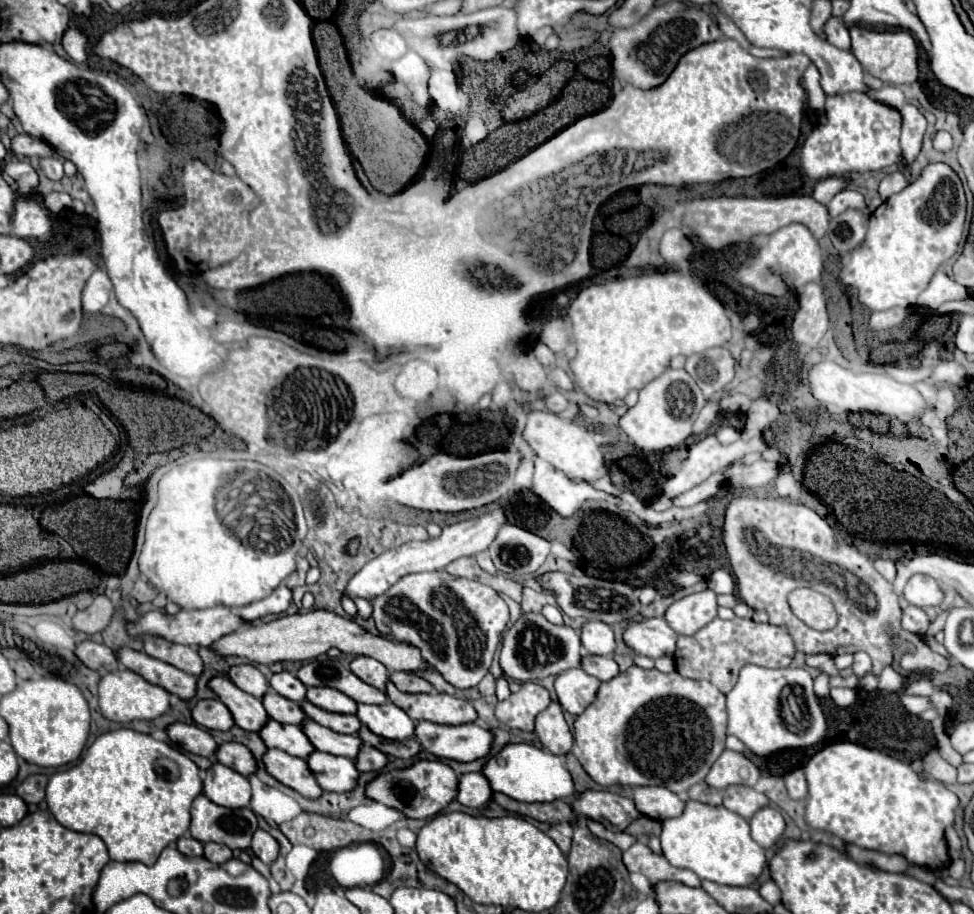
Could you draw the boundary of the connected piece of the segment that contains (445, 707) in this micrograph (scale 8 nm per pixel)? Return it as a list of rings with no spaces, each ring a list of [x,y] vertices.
[[[389,680],[387,696],[393,704],[403,708],[413,720],[429,720],[435,724],[459,726],[459,724],[475,722],[475,718],[477,718],[477,712],[471,706],[471,702],[449,696],[449,694],[439,694],[439,692],[403,694]]]

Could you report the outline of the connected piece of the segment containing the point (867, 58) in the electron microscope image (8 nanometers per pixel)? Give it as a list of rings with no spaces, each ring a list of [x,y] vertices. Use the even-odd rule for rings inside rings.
[[[859,26],[851,28],[853,54],[861,62],[861,66],[873,74],[875,78],[887,84],[913,84],[919,76],[917,68],[917,42],[913,42],[913,34],[907,30],[899,32],[873,32]]]

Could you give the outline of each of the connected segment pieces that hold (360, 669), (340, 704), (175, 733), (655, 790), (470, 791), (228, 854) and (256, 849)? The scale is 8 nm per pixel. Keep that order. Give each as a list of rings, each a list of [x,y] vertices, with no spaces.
[[[357,656],[353,662],[351,662],[351,670],[353,674],[357,674],[363,682],[379,688],[379,690],[385,690],[385,682],[387,682],[387,668],[375,660],[375,658],[369,658],[369,656]]]
[[[319,686],[319,688],[309,688],[307,690],[307,700],[327,712],[337,712],[337,714],[355,714],[357,712],[357,702],[345,696],[343,692],[329,688],[329,686]]]
[[[171,724],[167,728],[169,738],[175,746],[179,746],[185,752],[197,754],[197,756],[205,756],[211,758],[217,752],[217,742],[213,740],[209,730],[203,730],[195,724]]]
[[[639,786],[635,788],[635,806],[641,814],[661,822],[679,816],[685,808],[685,800],[661,786]]]
[[[473,772],[473,774],[463,774],[459,778],[459,792],[457,792],[457,800],[463,806],[469,808],[477,808],[477,810],[485,810],[487,804],[493,800],[493,788],[489,784],[489,780],[485,778],[483,772]]]
[[[209,842],[209,844],[205,844],[205,858],[213,864],[223,864],[223,862],[233,858],[233,852],[225,844]]]
[[[257,830],[257,834],[253,836],[253,842],[251,842],[251,850],[265,864],[273,864],[279,856],[279,842],[265,830]]]

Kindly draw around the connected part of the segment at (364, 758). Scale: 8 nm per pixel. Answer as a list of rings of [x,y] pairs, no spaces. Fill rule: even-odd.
[[[365,746],[365,750],[361,750],[361,758],[357,758],[355,764],[359,772],[381,772],[389,764],[389,758],[377,748]]]

